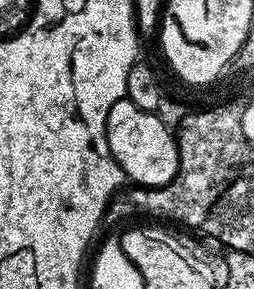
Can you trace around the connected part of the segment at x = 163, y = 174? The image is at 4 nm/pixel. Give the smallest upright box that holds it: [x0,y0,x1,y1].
[107,99,182,188]

